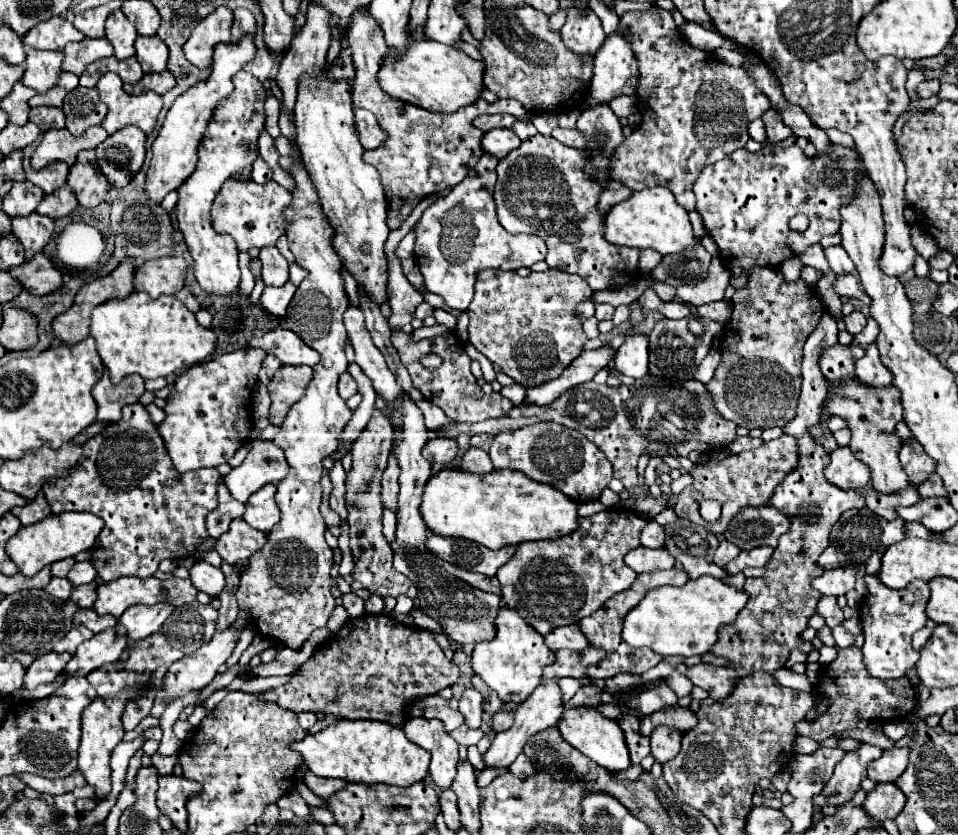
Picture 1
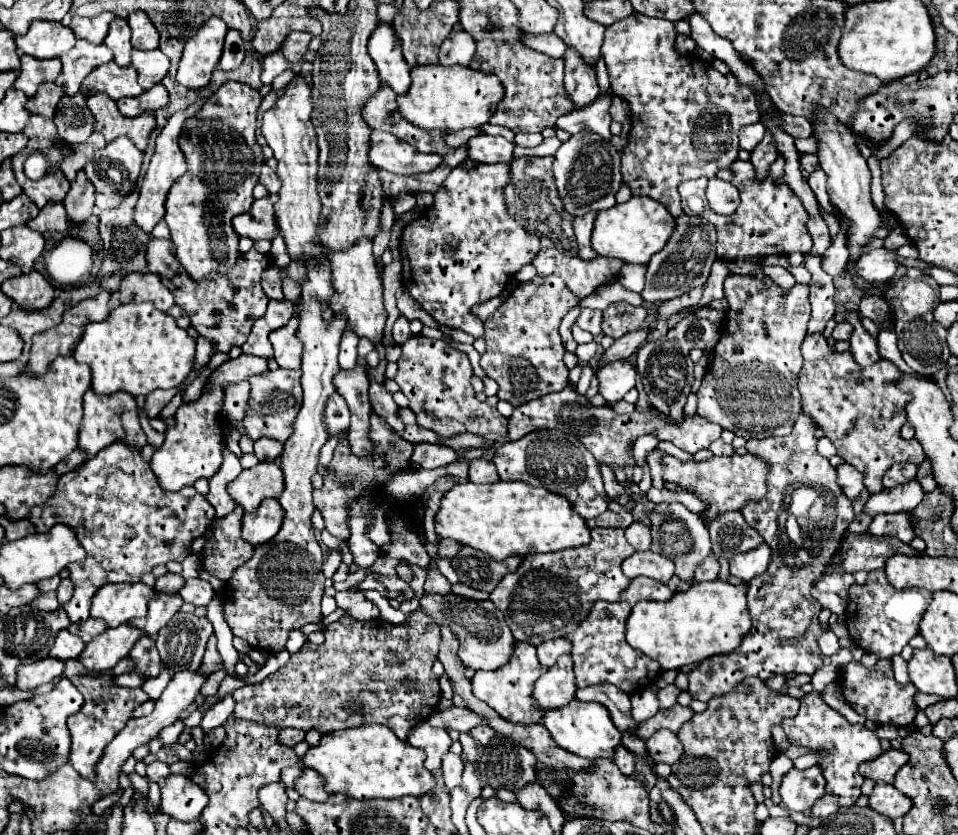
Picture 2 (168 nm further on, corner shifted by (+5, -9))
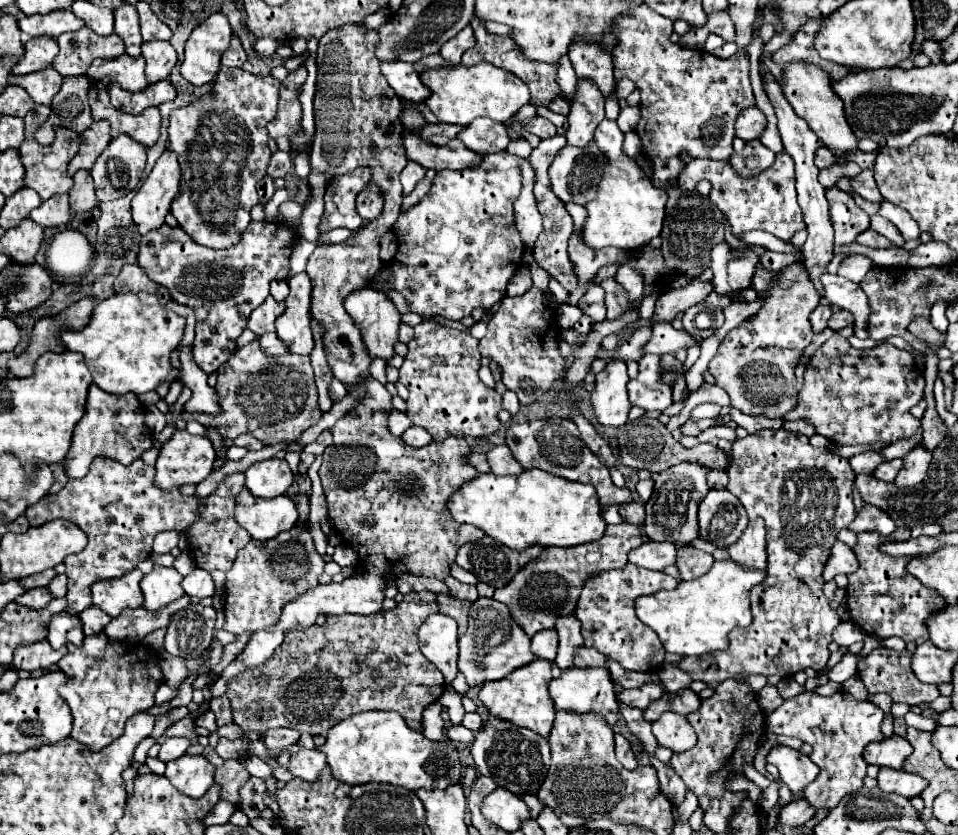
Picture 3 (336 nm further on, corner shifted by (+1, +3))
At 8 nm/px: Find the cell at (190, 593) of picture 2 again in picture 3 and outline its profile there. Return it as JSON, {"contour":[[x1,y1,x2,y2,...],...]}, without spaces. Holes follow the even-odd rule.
{"contour":[[196,568,194,572,190,572,184,580,182,580,182,588,188,596,196,596,196,598,206,598,206,596,214,596,214,582,210,572]]}

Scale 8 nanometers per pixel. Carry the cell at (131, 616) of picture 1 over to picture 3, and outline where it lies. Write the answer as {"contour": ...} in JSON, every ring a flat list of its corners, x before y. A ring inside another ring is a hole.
{"contour":[[154,566,154,570,146,574,142,580,144,608,156,612,168,606,172,600,178,600,184,594,180,582,182,582,182,574,178,574,174,568]]}

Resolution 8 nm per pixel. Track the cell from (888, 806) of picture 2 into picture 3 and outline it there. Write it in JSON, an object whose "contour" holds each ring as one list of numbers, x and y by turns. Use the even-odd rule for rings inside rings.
{"contour":[[882,768,878,774,878,788,886,794,898,794,906,798,920,796,920,792,926,788,926,780,918,774,908,774,904,770,892,770,892,768]]}

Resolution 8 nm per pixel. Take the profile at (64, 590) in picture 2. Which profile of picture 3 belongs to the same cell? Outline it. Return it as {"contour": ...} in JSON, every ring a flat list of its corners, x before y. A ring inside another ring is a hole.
{"contour":[[58,574,50,584,48,584,50,592,56,596,56,598,64,598,66,592,68,592,68,578,64,574]]}

